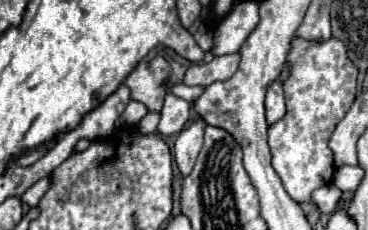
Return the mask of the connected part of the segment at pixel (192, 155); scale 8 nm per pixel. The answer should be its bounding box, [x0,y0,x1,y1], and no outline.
[174,120,206,176]

